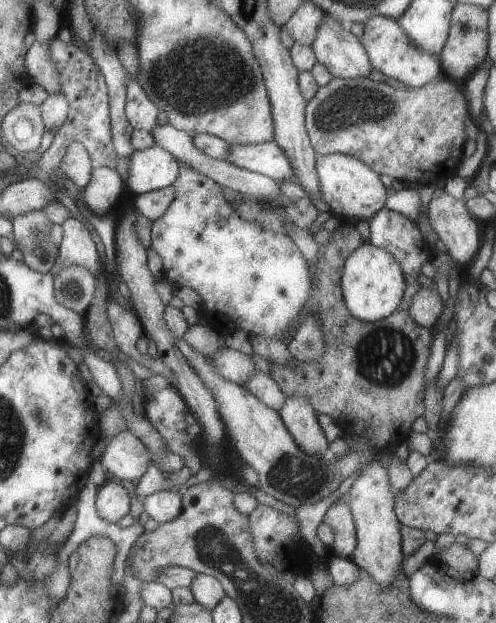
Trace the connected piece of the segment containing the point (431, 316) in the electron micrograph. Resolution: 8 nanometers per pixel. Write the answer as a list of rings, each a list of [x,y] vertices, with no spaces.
[[[420,286],[418,293],[410,299],[408,313],[424,329],[433,330],[442,314],[442,300],[437,290],[424,289]]]

